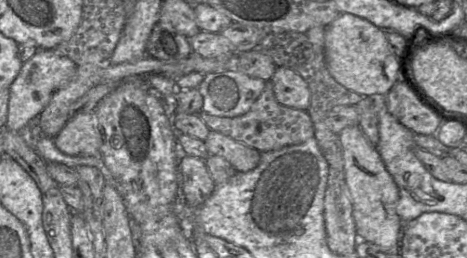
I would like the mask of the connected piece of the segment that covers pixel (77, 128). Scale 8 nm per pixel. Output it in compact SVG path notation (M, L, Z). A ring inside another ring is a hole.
M81 112L72 116L54 137L59 151L70 156L96 156L99 132L94 112Z

